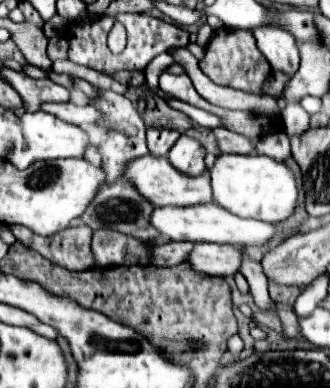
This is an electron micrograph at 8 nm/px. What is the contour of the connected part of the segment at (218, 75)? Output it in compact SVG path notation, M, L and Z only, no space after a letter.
M221 28L213 32L209 46L205 48L205 58L199 62L203 74L207 74L219 86L233 86L251 94L261 94L261 86L271 74L271 66L265 56L259 52L253 32L249 30L227 30Z

